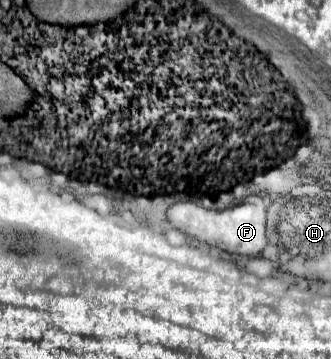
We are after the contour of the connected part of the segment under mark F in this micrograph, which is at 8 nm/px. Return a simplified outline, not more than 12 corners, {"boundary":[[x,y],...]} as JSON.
{"boundary":[[267,202],[227,210],[173,204],[185,234],[231,254],[259,256],[269,244]]}

